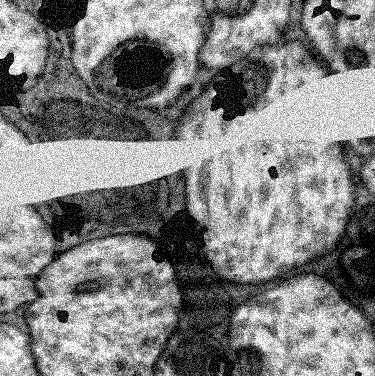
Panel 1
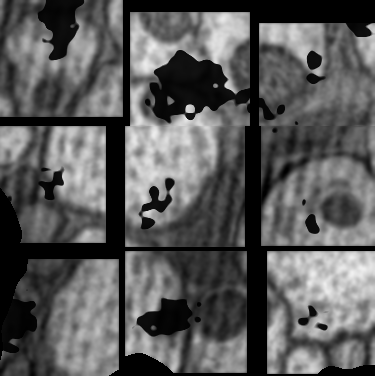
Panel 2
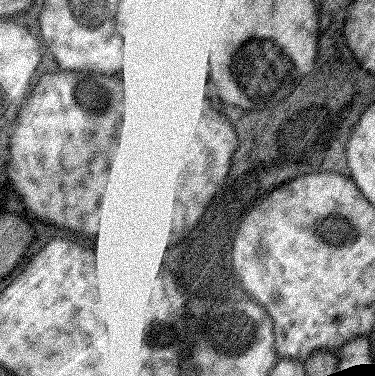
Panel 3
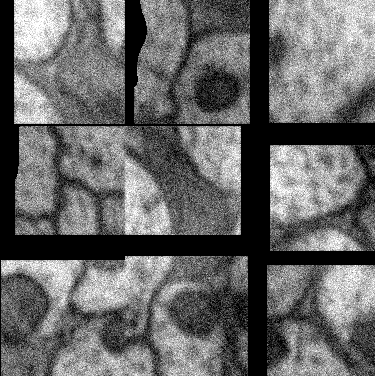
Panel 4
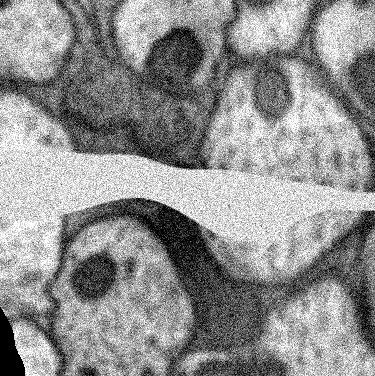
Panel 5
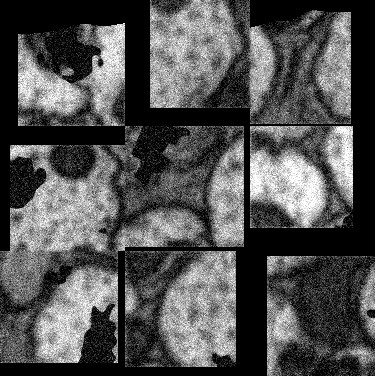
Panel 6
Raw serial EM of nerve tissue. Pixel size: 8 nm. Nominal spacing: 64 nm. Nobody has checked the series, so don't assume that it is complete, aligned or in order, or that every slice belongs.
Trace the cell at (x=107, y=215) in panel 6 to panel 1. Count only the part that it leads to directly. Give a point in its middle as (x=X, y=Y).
(x=114, y=307)

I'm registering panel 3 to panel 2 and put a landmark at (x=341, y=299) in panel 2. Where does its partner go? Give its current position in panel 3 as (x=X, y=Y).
(x=318, y=316)

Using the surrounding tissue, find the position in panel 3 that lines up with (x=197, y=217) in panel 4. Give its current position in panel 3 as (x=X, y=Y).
(x=207, y=262)

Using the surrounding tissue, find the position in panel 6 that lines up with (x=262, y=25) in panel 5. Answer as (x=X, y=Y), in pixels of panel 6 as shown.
(x=48, y=90)

